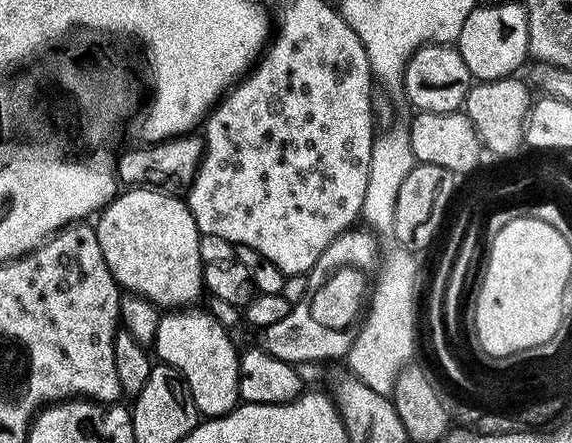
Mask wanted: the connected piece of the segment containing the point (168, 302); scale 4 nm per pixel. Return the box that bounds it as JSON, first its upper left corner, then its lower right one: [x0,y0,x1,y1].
[93,185,205,309]

